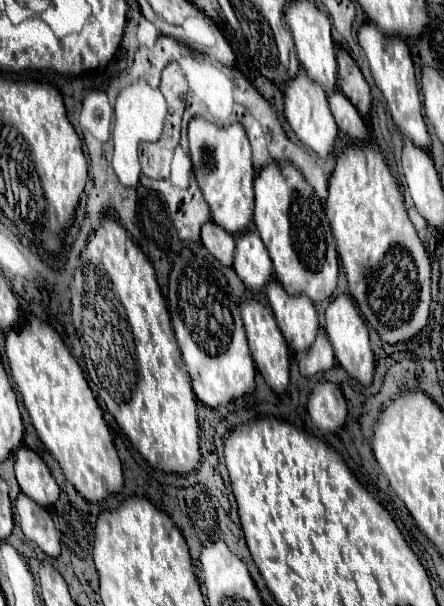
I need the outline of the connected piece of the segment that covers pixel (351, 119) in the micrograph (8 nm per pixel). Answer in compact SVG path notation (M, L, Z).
M331 92L329 96L329 108L335 116L335 122L339 126L339 130L355 140L365 140L367 138L367 130L365 130L365 124L361 120L361 114L359 110L339 92Z

